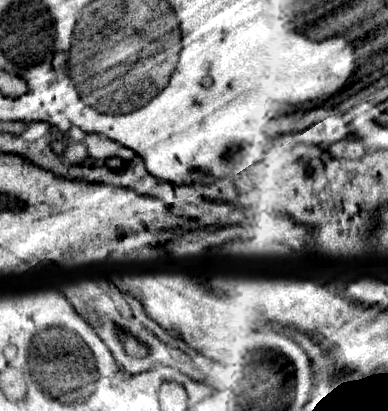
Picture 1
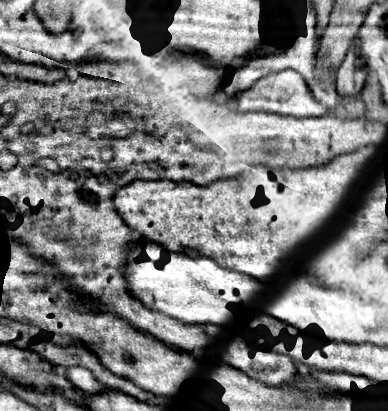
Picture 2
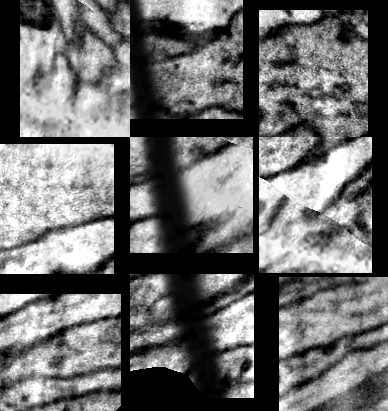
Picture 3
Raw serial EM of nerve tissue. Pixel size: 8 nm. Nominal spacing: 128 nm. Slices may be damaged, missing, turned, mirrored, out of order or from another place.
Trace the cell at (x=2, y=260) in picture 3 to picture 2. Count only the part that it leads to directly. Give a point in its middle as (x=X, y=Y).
(x=191, y=289)

